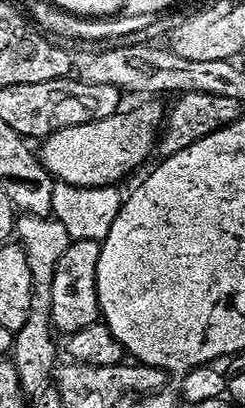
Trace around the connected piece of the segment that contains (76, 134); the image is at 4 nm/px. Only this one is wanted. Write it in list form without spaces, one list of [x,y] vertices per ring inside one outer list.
[[[143,100],[132,110],[111,114],[107,118],[73,128],[63,128],[42,139],[37,154],[44,169],[53,179],[75,186],[108,186],[119,184],[147,157],[157,150],[159,135],[165,121],[165,106],[159,100]]]

